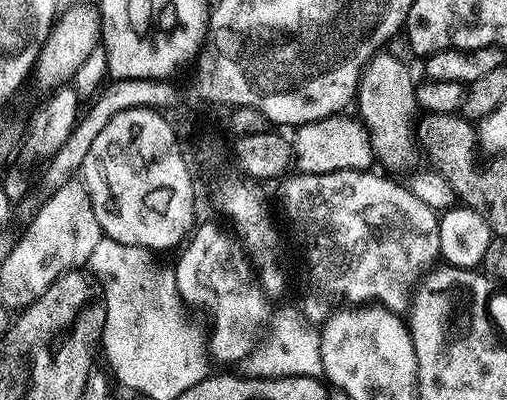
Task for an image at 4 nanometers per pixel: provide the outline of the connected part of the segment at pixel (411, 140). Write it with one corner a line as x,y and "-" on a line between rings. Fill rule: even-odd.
387,51
377,52
366,65
357,88
355,108
358,108
356,111
361,123
369,131
374,161
378,165
382,164
386,168
382,169
389,174
412,173
412,168
423,160
415,127
419,119
415,79
409,73
408,66

